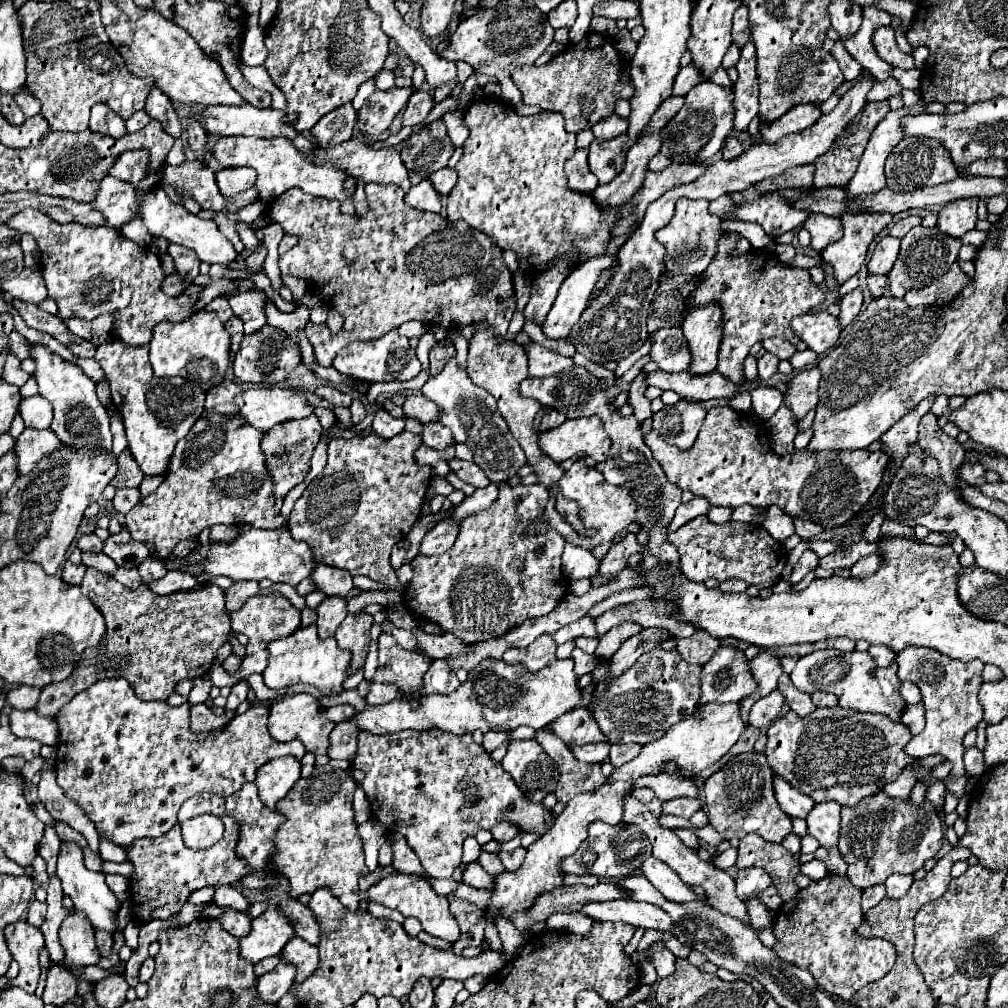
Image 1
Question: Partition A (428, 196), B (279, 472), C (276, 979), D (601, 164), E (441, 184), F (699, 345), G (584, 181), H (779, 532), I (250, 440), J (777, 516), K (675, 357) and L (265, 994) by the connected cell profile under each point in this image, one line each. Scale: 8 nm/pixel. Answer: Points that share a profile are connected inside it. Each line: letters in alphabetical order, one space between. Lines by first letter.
A
B
C L
D
E
F
G
H J
I
K

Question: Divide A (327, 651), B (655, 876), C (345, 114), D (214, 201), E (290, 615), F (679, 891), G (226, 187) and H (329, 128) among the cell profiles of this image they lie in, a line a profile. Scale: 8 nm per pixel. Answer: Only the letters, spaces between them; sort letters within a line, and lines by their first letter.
A
B F
C H
D
E
G

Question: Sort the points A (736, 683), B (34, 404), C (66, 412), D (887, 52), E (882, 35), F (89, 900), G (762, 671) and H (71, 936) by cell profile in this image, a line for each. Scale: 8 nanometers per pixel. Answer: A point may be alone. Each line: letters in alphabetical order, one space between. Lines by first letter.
A
B
C
D E
F
G
H

